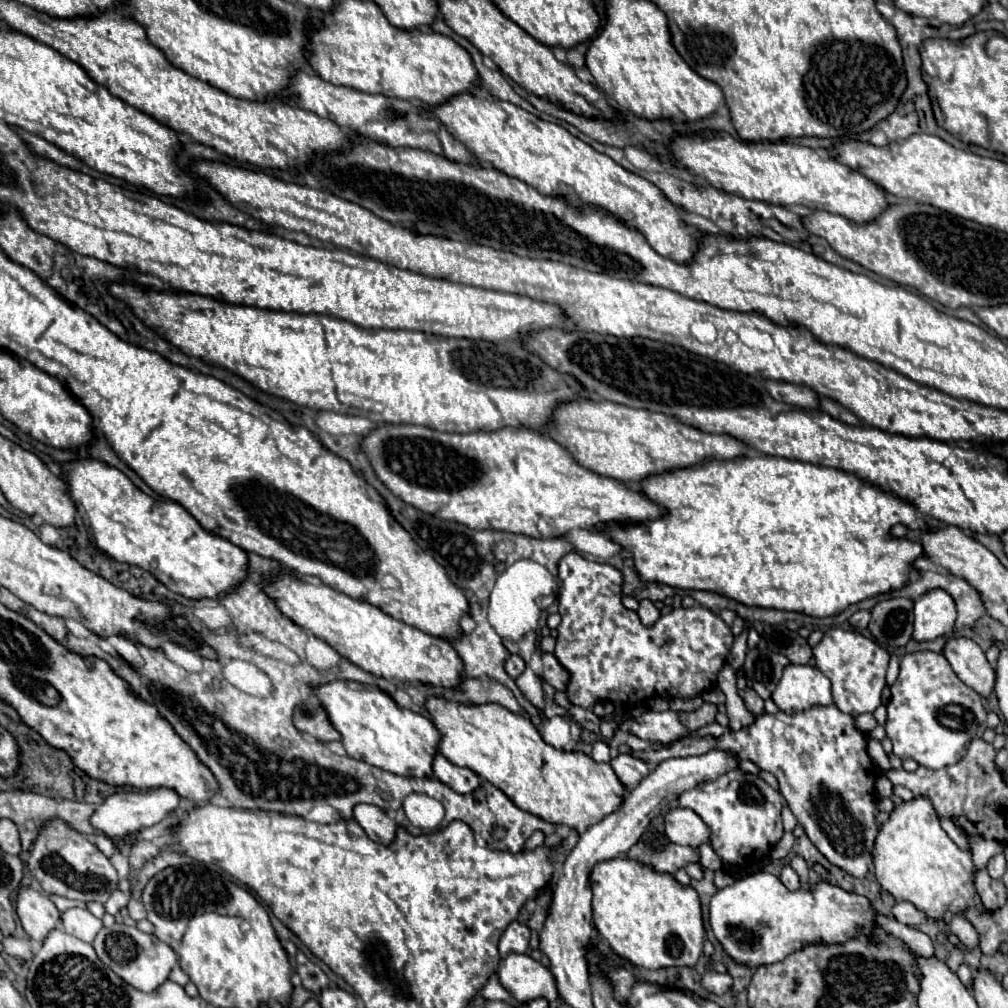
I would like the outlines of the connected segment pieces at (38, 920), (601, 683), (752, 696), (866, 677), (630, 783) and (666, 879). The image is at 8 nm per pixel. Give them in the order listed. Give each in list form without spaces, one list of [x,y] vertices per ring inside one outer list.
[[[21,888],[17,896],[17,916],[31,940],[41,942],[53,928],[61,928],[61,912],[41,892]]]
[[[569,552],[559,562],[559,614],[561,624],[557,628],[557,660],[569,670],[571,680],[567,686],[567,696],[573,704],[591,708],[597,702],[609,700],[613,704],[637,704],[651,696],[661,698],[689,698],[709,690],[717,684],[717,672],[725,664],[725,656],[731,650],[733,634],[731,628],[711,610],[703,606],[679,608],[661,616],[655,626],[645,628],[637,612],[627,610],[621,604],[621,572],[609,564],[589,562],[577,552]]]
[[[751,688],[745,690],[743,702],[745,702],[745,706],[747,706],[753,714],[763,714],[763,712],[765,712],[765,710],[763,710],[763,700],[761,700],[761,698],[757,696],[757,692],[753,692]]]
[[[829,628],[823,634],[823,640],[813,648],[813,656],[817,668],[831,680],[833,704],[841,712],[853,718],[865,712],[875,712],[875,708],[881,704],[881,690],[885,686],[885,672],[889,664],[889,652],[885,648],[857,630]]]
[[[619,754],[617,758],[611,758],[609,764],[615,770],[617,778],[629,790],[633,790],[639,784],[639,780],[649,774],[649,764],[643,762],[643,760],[639,760],[639,758],[633,758],[631,754]]]
[[[629,858],[603,860],[591,872],[591,890],[593,890],[593,922],[597,932],[609,942],[613,952],[631,964],[643,968],[667,968],[667,966],[695,966],[697,958],[703,952],[703,920],[699,896],[691,886],[683,886],[669,872],[653,872],[645,864]]]

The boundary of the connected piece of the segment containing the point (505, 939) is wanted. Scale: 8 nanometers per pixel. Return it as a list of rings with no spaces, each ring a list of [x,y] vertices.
[[[511,922],[509,928],[505,930],[505,934],[499,940],[499,954],[501,958],[505,958],[509,952],[527,952],[529,946],[529,928],[523,922]]]

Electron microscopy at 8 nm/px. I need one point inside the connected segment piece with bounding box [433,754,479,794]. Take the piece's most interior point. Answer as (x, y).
(462, 780)

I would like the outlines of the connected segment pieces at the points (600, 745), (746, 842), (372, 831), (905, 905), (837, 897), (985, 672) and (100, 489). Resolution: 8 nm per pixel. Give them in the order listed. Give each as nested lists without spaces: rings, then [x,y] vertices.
[[[597,740],[595,746],[593,746],[591,756],[593,756],[595,760],[599,760],[599,762],[609,762],[609,758],[611,758],[611,756],[609,756],[609,744],[603,742],[603,740]]]
[[[731,770],[711,782],[701,784],[699,790],[683,792],[679,796],[679,806],[697,812],[701,820],[709,826],[709,844],[723,860],[723,866],[731,872],[759,864],[771,854],[771,850],[783,836],[781,794],[771,788],[761,776],[747,776],[747,772],[743,770]]]
[[[359,804],[353,810],[355,820],[359,826],[367,832],[367,836],[379,844],[391,844],[397,834],[397,824],[391,820],[381,808],[369,806],[369,804]]]
[[[897,902],[897,904],[893,906],[893,916],[895,916],[899,922],[907,924],[907,926],[917,926],[917,924],[927,922],[925,914],[923,914],[921,910],[917,910],[911,902]]]
[[[755,872],[717,890],[711,898],[709,924],[731,960],[741,966],[757,968],[781,962],[785,956],[809,944],[845,944],[845,940],[859,934],[865,934],[869,942],[875,942],[875,930],[879,928],[875,918],[877,912],[865,896],[845,892],[825,880],[811,888],[787,890],[777,876]]]
[[[951,636],[943,648],[951,668],[981,696],[989,696],[995,684],[995,670],[987,662],[979,644],[967,636]]]
[[[81,458],[63,466],[69,476],[69,494],[83,518],[91,542],[109,558],[151,572],[171,592],[185,598],[219,598],[233,592],[249,570],[247,552],[229,540],[211,534],[177,502],[153,500],[117,468]]]

